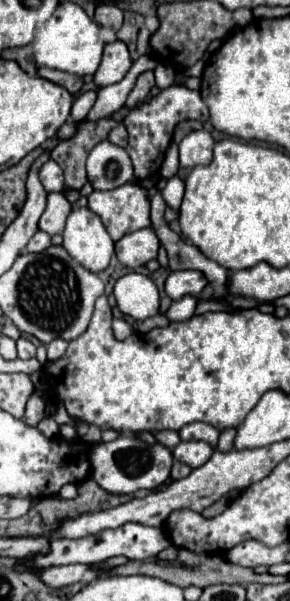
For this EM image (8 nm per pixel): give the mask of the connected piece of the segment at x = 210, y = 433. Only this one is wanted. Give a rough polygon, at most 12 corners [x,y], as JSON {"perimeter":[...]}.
{"perimeter":[[206,422],[180,428],[182,440],[204,440],[216,448],[218,432]]}

